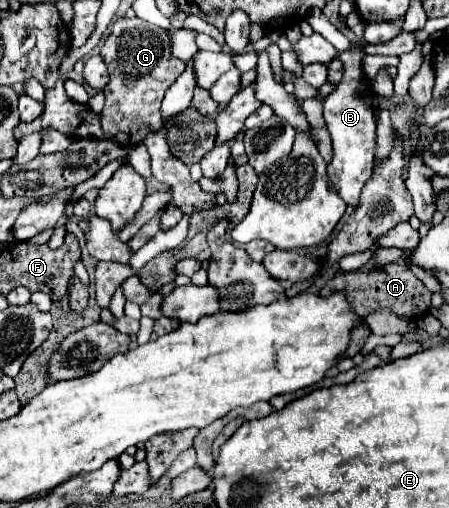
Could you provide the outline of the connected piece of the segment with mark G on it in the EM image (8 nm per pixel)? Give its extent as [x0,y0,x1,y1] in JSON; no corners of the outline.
[100,18,186,148]

